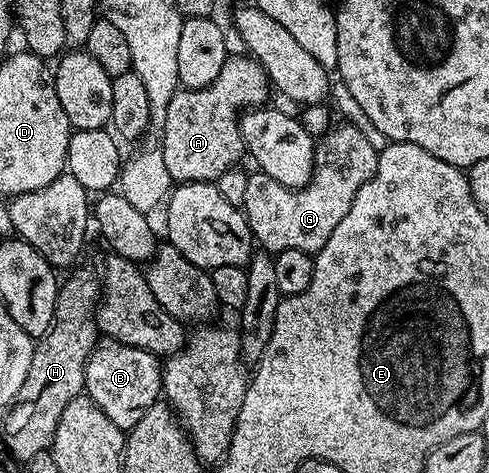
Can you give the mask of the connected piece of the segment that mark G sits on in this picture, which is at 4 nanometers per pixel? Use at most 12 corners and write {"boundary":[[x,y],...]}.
{"boundary":[[364,127],[316,141],[313,177],[247,178],[245,220],[264,251],[323,250],[375,174]]}

